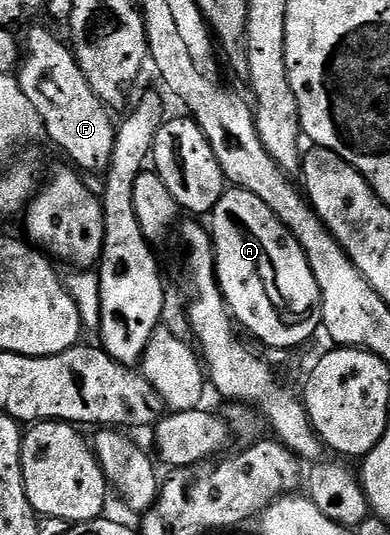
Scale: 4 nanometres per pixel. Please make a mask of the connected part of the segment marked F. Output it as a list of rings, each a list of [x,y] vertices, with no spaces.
[[[44,27],[30,28],[28,36],[22,39],[18,78],[22,93],[38,109],[46,135],[48,131],[49,137],[77,163],[75,166],[81,172],[107,172],[114,153],[117,124],[112,123],[113,112],[94,93],[90,81],[86,81],[71,46]]]

